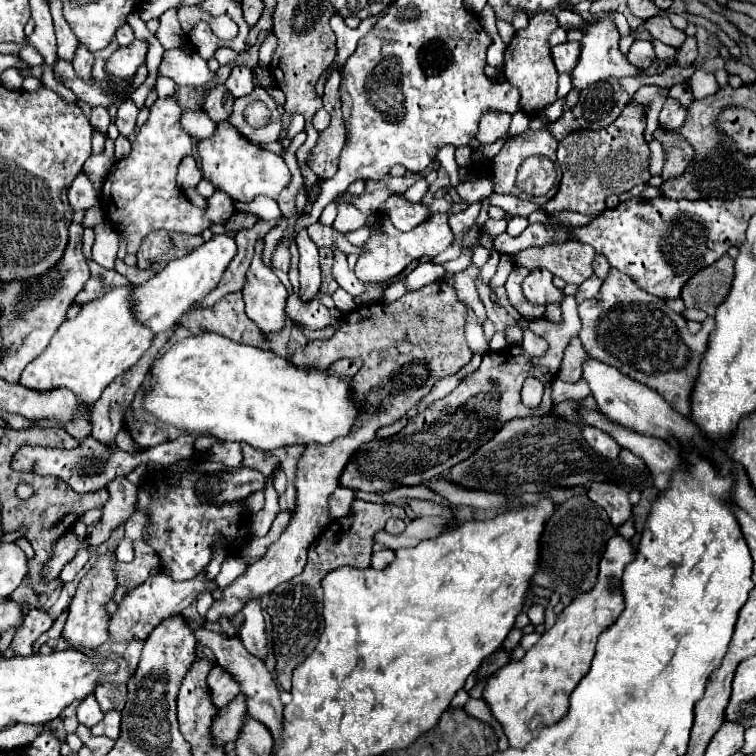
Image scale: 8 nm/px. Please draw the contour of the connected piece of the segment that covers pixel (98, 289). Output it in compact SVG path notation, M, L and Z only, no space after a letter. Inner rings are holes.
M87 260L87 263L90 265L92 277L76 297L76 301L82 303L82 305L88 303L88 301L96 301L96 299L104 297L104 293L112 291L114 287L124 287L124 285L130 283L124 275L120 275L116 271L110 271L110 269L104 269L94 260Z

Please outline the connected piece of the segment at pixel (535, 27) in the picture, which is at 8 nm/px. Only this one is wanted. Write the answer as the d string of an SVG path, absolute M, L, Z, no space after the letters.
M534 13L530 17L530 23L526 29L516 31L512 43L506 47L506 59L504 59L504 77L510 85L518 87L522 93L522 111L528 113L530 117L534 111L546 109L550 103L556 101L556 81L558 81L558 71L554 67L554 61L550 57L550 45L548 45L548 35L556 29L556 17L552 13Z

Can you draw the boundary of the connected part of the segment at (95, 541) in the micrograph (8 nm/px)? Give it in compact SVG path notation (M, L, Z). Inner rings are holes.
M114 479L112 483L108 483L106 489L110 499L102 507L100 521L92 527L88 535L88 543L94 547L102 545L112 535L114 529L118 529L130 519L130 515L134 513L134 503L138 495L138 487L128 479Z

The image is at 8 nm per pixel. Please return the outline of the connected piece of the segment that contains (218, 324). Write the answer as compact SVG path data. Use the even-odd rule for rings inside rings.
M240 291L228 293L214 307L186 313L182 317L182 325L186 329L190 329L194 335L212 331L212 333L224 335L232 341L238 341L238 343L268 349L268 345L262 337L262 331L244 313L244 301L242 301Z

